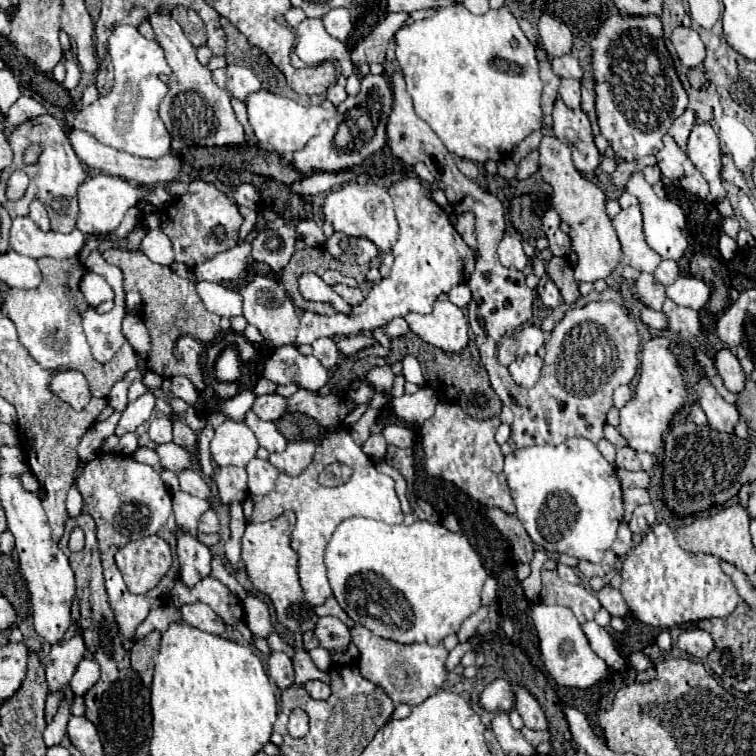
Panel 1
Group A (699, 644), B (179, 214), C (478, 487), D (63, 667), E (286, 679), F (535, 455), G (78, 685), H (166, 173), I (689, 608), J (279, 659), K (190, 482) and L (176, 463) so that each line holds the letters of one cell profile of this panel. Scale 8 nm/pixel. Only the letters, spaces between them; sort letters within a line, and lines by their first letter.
A
B
C
D
E J
F
G
H
I
K
L

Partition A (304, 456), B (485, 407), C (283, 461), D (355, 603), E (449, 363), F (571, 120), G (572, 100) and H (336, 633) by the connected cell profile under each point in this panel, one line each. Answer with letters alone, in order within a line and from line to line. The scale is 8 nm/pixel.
A C
B E
D
F
G
H

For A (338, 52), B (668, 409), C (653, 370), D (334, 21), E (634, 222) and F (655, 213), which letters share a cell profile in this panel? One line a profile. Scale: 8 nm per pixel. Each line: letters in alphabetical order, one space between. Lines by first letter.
A
B C
D
E
F

